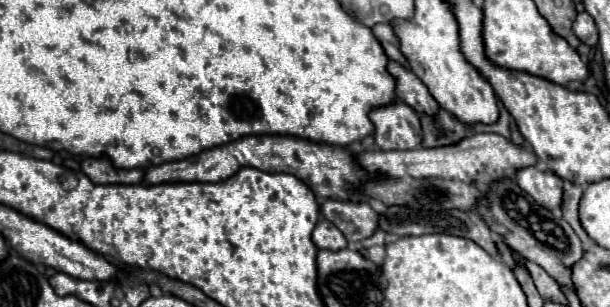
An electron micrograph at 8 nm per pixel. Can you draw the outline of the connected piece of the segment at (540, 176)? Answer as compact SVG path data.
M534 166L518 170L516 172L516 180L518 186L532 194L532 198L536 198L536 202L540 202L540 206L552 210L552 208L560 208L562 206L562 178L558 178L552 172L540 172Z

